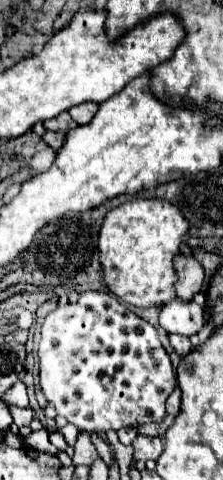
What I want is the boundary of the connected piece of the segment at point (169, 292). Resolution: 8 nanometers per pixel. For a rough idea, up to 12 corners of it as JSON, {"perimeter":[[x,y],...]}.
{"perimeter":[[166,199],[108,211],[108,289],[136,307],[172,299],[188,231]]}

